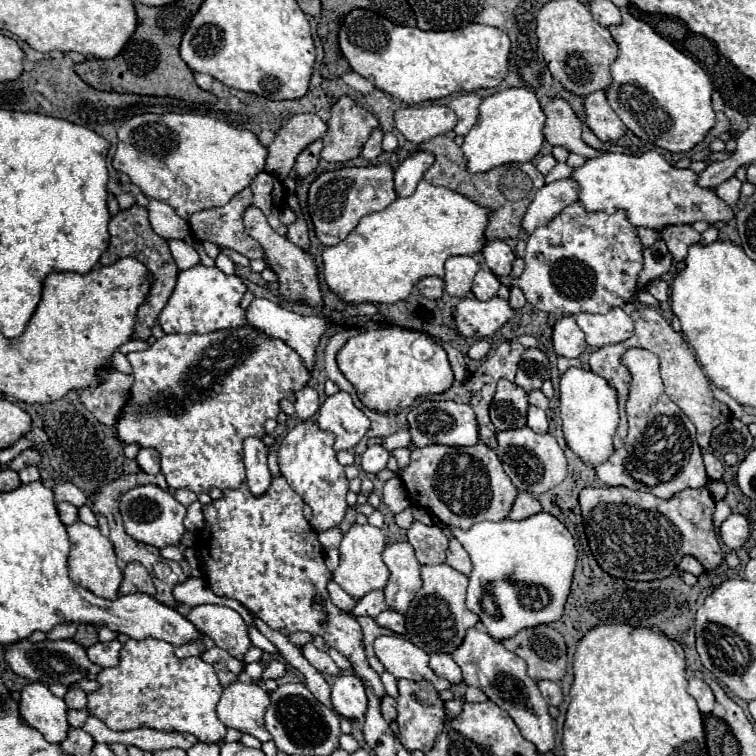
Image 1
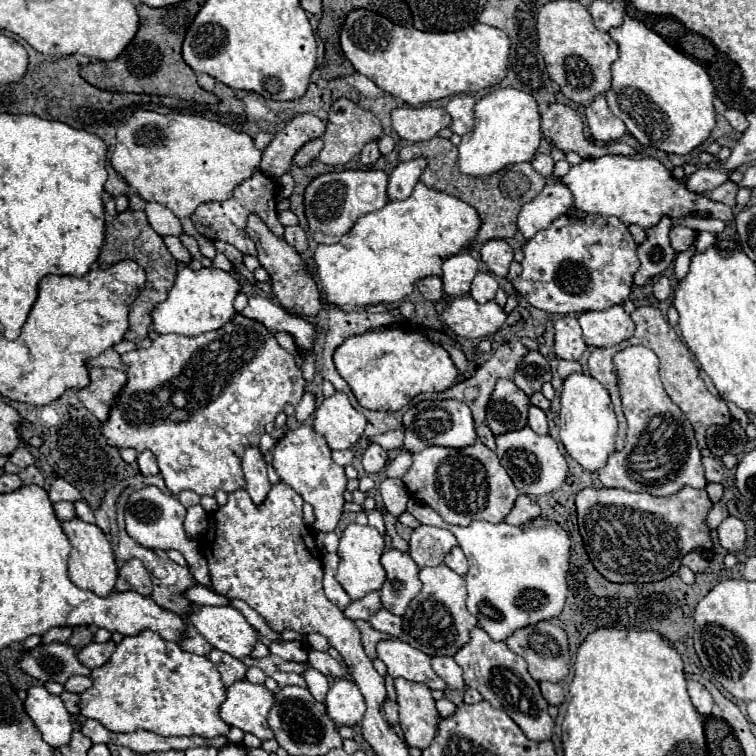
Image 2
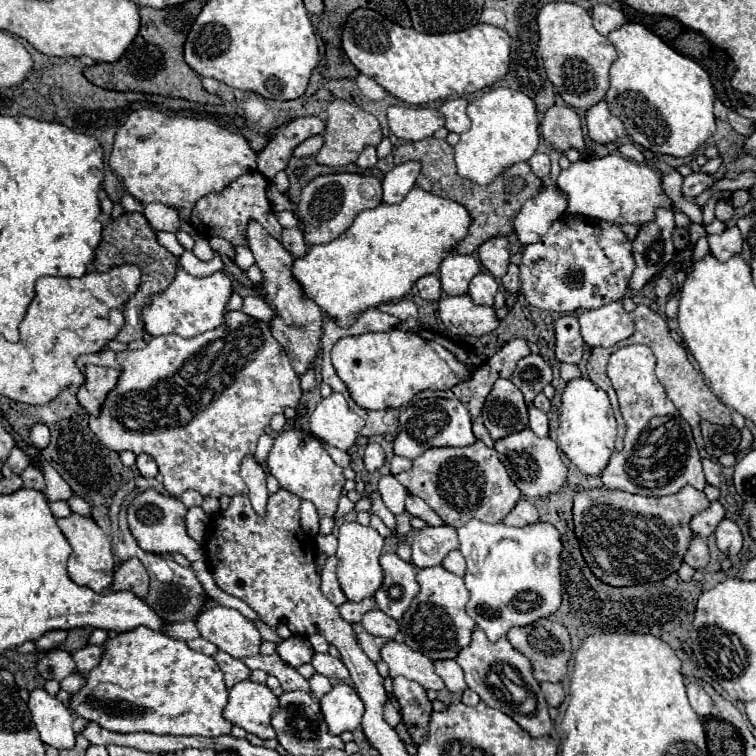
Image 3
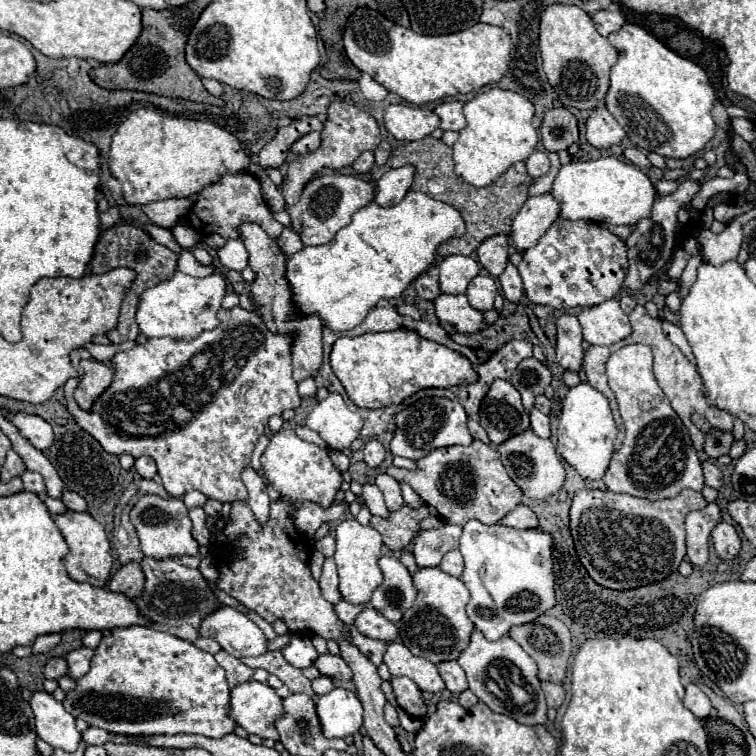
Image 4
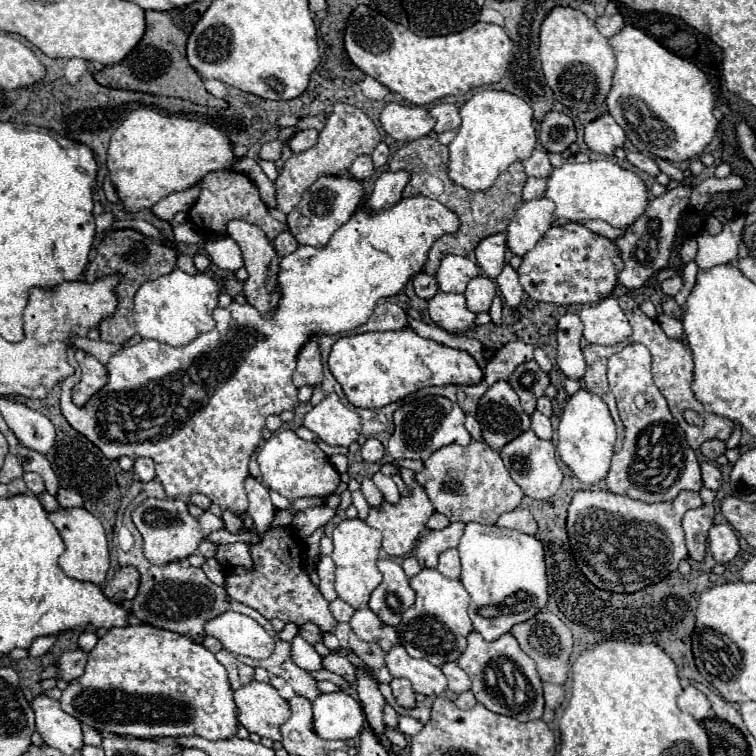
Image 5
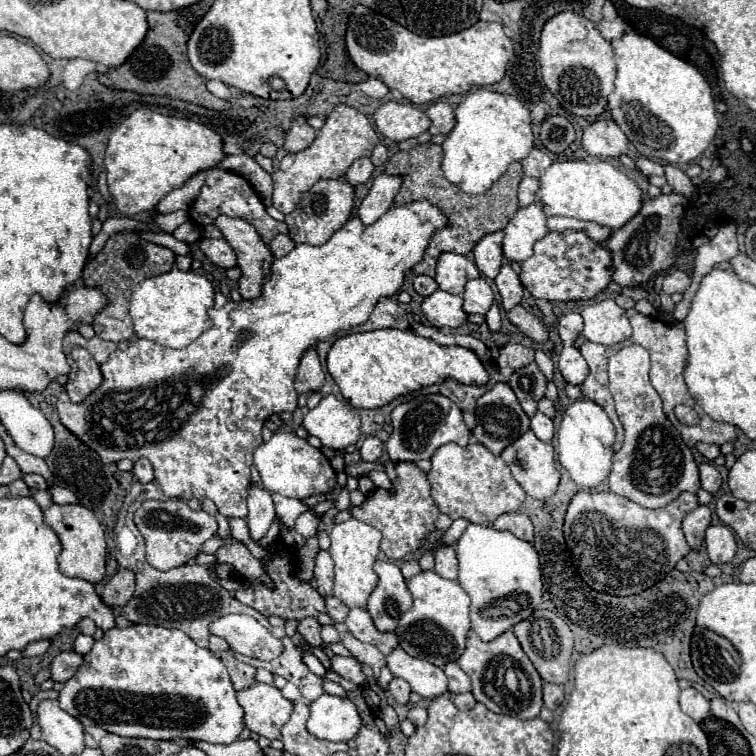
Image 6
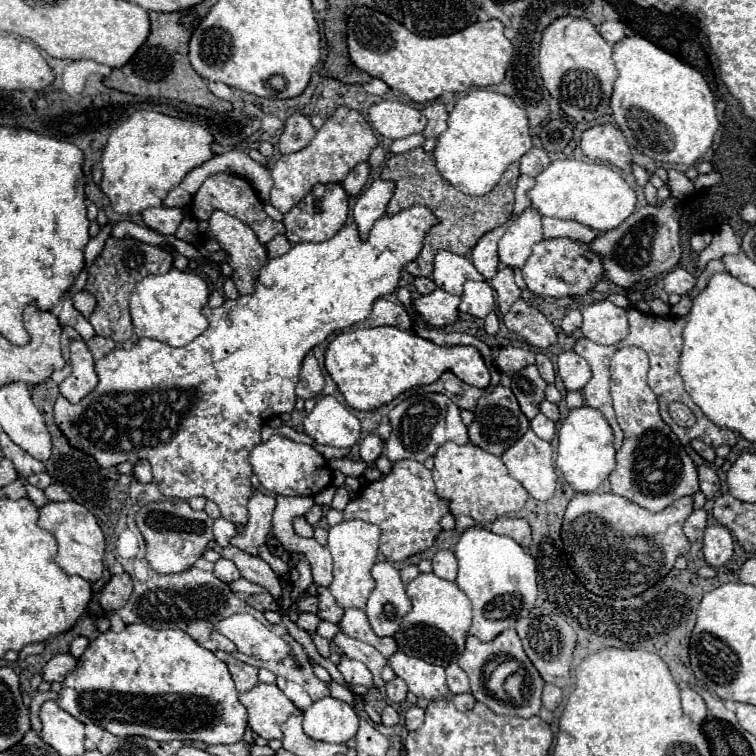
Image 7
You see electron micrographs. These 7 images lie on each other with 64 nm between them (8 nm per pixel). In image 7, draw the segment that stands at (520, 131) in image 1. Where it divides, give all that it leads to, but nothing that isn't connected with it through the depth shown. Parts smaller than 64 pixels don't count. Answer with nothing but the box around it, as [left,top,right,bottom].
[434,88,532,196]

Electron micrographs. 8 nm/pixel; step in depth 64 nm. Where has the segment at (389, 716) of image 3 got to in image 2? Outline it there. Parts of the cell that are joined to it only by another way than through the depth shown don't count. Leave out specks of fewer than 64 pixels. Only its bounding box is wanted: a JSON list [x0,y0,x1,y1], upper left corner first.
[384,700,398,726]

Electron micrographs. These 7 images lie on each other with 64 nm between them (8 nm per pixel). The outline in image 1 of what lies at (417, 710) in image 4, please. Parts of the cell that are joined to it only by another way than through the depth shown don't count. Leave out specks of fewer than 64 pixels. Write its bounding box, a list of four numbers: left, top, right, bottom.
[396,678,446,752]

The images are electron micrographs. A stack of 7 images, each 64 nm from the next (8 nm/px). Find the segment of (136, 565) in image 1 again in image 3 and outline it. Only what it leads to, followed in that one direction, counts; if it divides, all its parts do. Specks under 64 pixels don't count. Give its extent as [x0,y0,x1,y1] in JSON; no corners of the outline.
[110,558,148,598]

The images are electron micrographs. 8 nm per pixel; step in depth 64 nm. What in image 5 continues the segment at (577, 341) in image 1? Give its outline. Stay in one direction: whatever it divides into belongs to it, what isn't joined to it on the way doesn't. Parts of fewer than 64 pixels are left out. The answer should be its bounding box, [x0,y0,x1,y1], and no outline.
[558,314,586,380]

